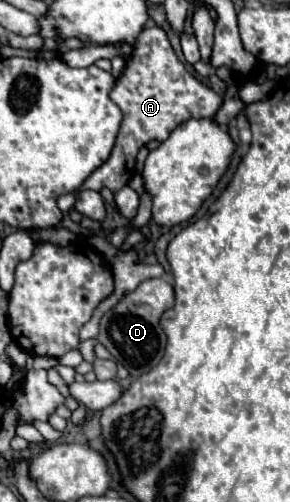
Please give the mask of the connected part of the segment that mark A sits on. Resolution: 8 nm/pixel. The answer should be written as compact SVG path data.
M145 27L139 33L125 71L115 81L109 97L113 99L113 103L119 105L123 123L109 159L89 175L81 189L99 191L101 187L109 187L111 191L119 191L133 177L135 157L143 145L153 139L165 141L171 131L187 119L213 117L221 105L221 95L217 95L209 85L197 81L177 59L161 27Z

